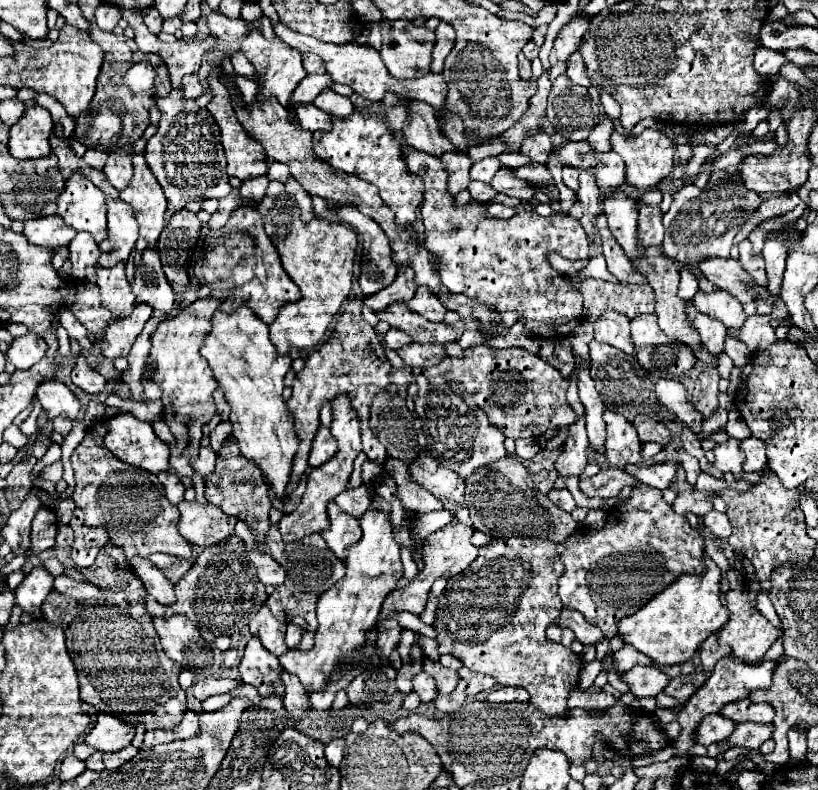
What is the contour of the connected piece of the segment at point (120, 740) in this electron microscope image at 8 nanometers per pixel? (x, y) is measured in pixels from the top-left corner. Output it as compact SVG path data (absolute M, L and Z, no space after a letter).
M99 712L95 718L95 726L89 734L85 734L85 744L101 752L117 752L131 744L133 734L135 728L131 728L129 724L115 720L113 714Z

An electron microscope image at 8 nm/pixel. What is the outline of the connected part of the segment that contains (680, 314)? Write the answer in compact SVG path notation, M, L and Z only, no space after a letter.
M649 246L647 256L637 264L637 270L641 270L641 274L645 274L649 286L655 292L655 314L659 318L659 328L669 336L679 340L681 344L689 346L693 352L697 352L701 348L701 340L699 334L691 328L691 324L687 324L685 312L683 312L683 300L677 296L677 286L679 286L679 270L677 264L673 260L669 260L667 256L661 254L661 250L657 246Z

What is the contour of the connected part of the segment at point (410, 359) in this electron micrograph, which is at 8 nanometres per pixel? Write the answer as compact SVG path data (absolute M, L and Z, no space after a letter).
M411 342L411 344L403 346L403 348L399 348L397 354L399 354L399 356L405 360L405 364L411 366L411 368L415 368L415 366L427 368L427 366L431 366L431 364L439 364L441 358L447 356L445 350L443 350L443 346L439 346L439 344L415 344L415 342Z

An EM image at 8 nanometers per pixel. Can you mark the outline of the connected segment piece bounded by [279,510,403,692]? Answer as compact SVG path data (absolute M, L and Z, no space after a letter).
M367 510L361 518L363 538L347 550L345 566L347 574L331 586L317 602L317 632L311 650L289 650L279 658L281 666L299 678L305 692L323 692L329 684L329 676L339 668L345 654L359 650L367 642L369 630L377 624L381 604L385 596L395 588L395 582L403 576L399 558L399 546L391 536L389 518L383 512Z

